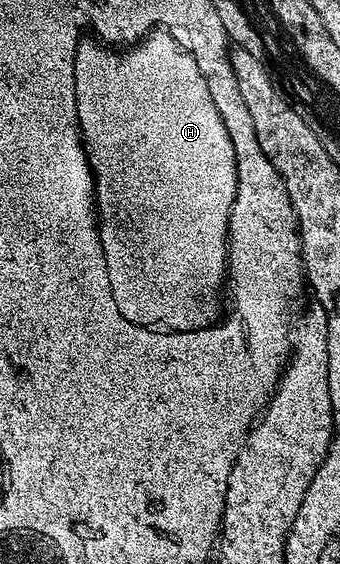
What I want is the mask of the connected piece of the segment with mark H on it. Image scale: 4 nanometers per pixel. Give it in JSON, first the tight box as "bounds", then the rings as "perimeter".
{"bounds":[71,28,237,332],"perimeter":[[[157,28],[157,29],[154,29],[154,30],[153,30],[153,31],[152,31],[152,32],[150,32],[150,33],[148,33],[148,34],[146,34],[146,35],[145,35],[145,37],[144,37],[144,38],[142,38],[142,39],[141,39],[141,41],[139,41],[139,42],[135,42],[135,43],[132,43],[132,45],[130,45],[130,46],[129,46],[129,47],[128,47],[128,48],[125,48],[125,49],[122,49],[122,50],[120,50],[120,49],[117,49],[117,48],[110,48],[110,47],[109,47],[109,46],[108,46],[108,45],[105,45],[105,44],[102,44],[102,43],[101,43],[101,42],[100,42],[100,41],[97,41],[97,40],[92,40],[92,41],[93,41],[93,42],[81,42],[81,43],[79,43],[79,44],[78,44],[78,46],[77,46],[77,51],[75,51],[75,52],[74,52],[74,54],[71,54],[71,98],[72,98],[72,101],[73,101],[73,102],[74,102],[74,103],[75,103],[75,105],[76,105],[76,108],[77,108],[77,125],[78,125],[78,127],[79,127],[79,137],[80,137],[80,139],[81,139],[81,141],[82,141],[82,143],[83,143],[83,149],[84,149],[84,151],[85,151],[85,156],[86,156],[86,159],[87,159],[87,161],[88,161],[88,164],[89,164],[89,168],[90,168],[90,170],[92,170],[92,171],[93,171],[93,193],[94,193],[94,195],[95,195],[95,209],[96,209],[96,211],[97,211],[97,221],[98,221],[98,223],[97,223],[97,231],[98,231],[98,232],[99,232],[99,240],[100,240],[100,241],[101,241],[101,247],[102,247],[102,248],[103,248],[103,256],[104,256],[104,257],[105,257],[105,269],[104,269],[104,271],[103,271],[103,274],[104,274],[104,277],[105,277],[105,278],[106,278],[106,279],[107,279],[107,294],[108,294],[108,297],[109,297],[109,298],[110,298],[110,299],[111,299],[111,305],[112,305],[112,307],[113,307],[113,309],[114,309],[114,310],[116,310],[116,311],[117,311],[117,313],[119,313],[119,314],[121,314],[121,315],[123,315],[123,317],[124,317],[124,318],[125,318],[125,319],[126,319],[126,320],[128,320],[128,322],[129,322],[129,325],[130,325],[130,327],[133,327],[133,328],[137,328],[137,326],[149,326],[149,327],[145,327],[145,328],[160,328],[160,329],[161,329],[161,330],[162,330],[162,331],[165,331],[165,332],[196,332],[196,331],[199,331],[199,330],[203,330],[203,329],[206,329],[206,328],[208,328],[208,327],[210,327],[210,326],[212,326],[212,325],[214,325],[214,323],[216,323],[216,322],[217,322],[217,321],[218,321],[218,318],[219,318],[219,315],[217,315],[217,313],[219,313],[219,312],[220,312],[220,310],[221,310],[221,294],[222,294],[222,298],[223,298],[223,291],[224,291],[224,290],[225,290],[225,289],[226,289],[226,286],[227,286],[227,267],[228,267],[228,264],[229,264],[229,213],[230,213],[230,212],[231,212],[231,204],[232,204],[232,203],[233,203],[233,201],[234,201],[234,200],[235,200],[235,192],[236,192],[236,191],[237,191],[237,161],[236,161],[236,160],[235,160],[235,148],[234,148],[234,147],[233,147],[233,145],[232,145],[232,144],[231,144],[231,136],[230,136],[230,135],[229,135],[229,133],[228,133],[228,132],[227,132],[227,128],[226,128],[226,127],[225,127],[225,125],[224,125],[224,124],[223,124],[223,120],[222,120],[222,119],[221,119],[221,117],[220,117],[220,116],[219,116],[219,108],[215,108],[215,100],[211,100],[211,92],[210,92],[210,91],[209,91],[209,85],[208,85],[208,84],[207,84],[207,80],[206,80],[206,79],[205,79],[205,77],[204,77],[204,76],[203,76],[203,72],[199,72],[199,64],[198,64],[198,63],[197,63],[197,61],[196,61],[196,60],[194,60],[194,58],[193,58],[193,57],[192,57],[192,56],[190,56],[190,55],[189,55],[189,52],[188,52],[188,51],[187,51],[187,50],[184,50],[184,48],[182,48],[182,47],[181,47],[181,45],[180,45],[180,44],[179,44],[179,43],[178,43],[178,42],[177,42],[177,41],[176,41],[176,40],[175,40],[175,39],[173,39],[173,36],[172,36],[172,34],[170,34],[170,33],[168,33],[168,32],[166,32],[166,31],[165,31],[165,30],[164,30],[164,29],[161,29],[161,28]]]}

